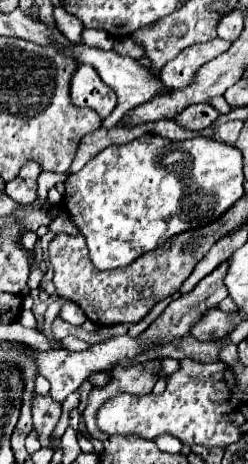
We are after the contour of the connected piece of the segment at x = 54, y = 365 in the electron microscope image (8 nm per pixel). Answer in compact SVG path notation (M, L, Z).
M116 336L116 338L108 338L104 340L102 344L98 346L92 346L84 352L70 352L70 350L50 350L50 352L34 352L34 360L38 364L38 372L50 382L52 390L50 390L50 396L62 404L64 398L72 392L78 390L78 386L94 372L102 372L102 370L110 370L112 366L116 366L116 362L120 360L132 360L136 358L138 354L150 350L150 348L156 348L158 344L150 344L150 346L144 346L140 342L136 342L136 338L130 338L130 336Z

